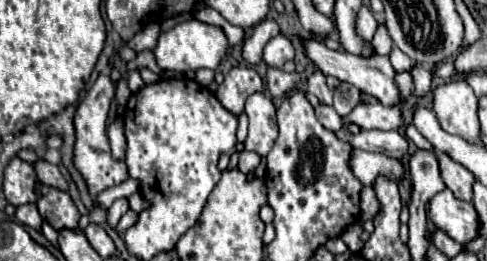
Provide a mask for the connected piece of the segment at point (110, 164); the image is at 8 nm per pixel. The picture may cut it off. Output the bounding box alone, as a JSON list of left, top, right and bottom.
[74,73,128,195]

